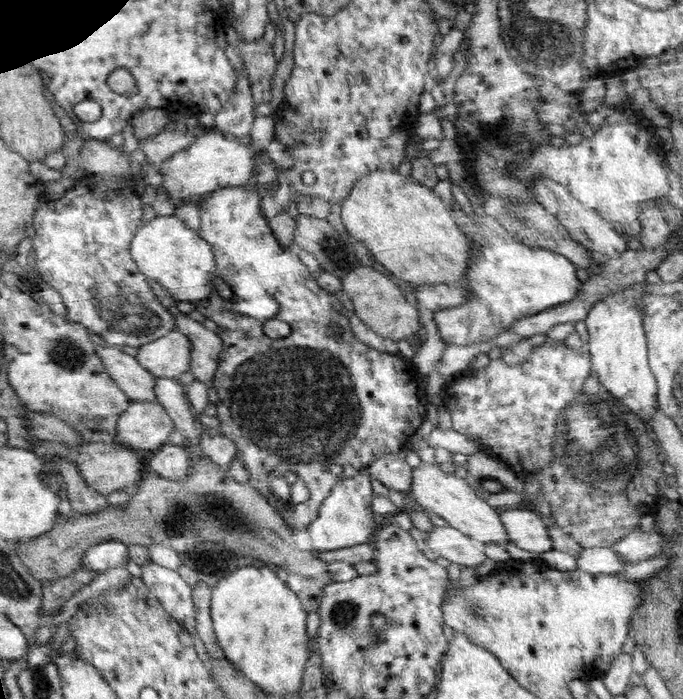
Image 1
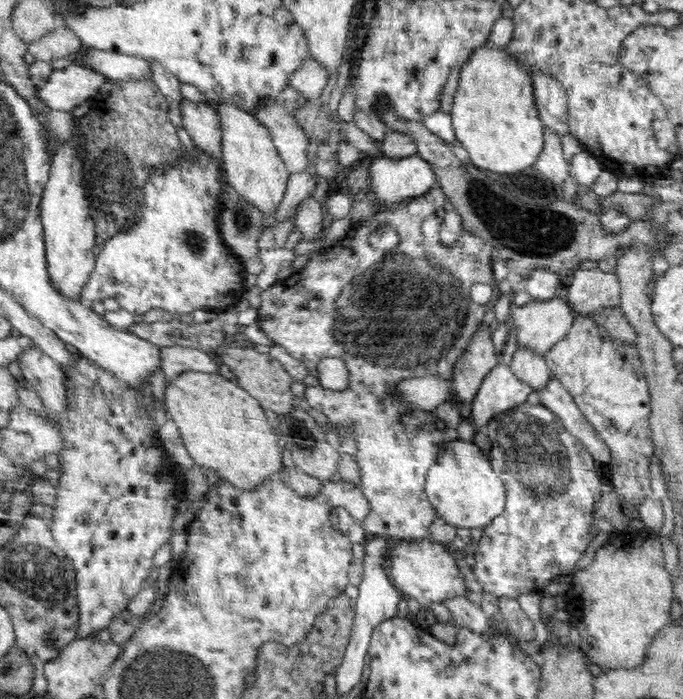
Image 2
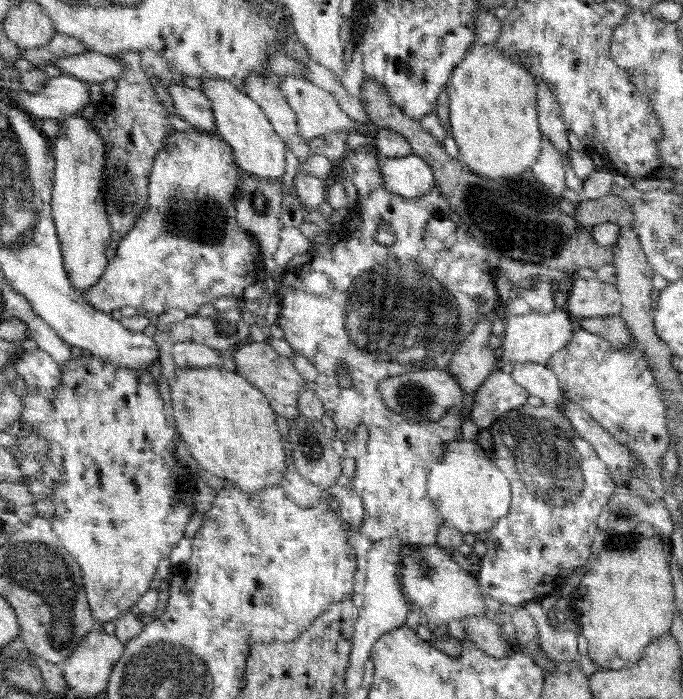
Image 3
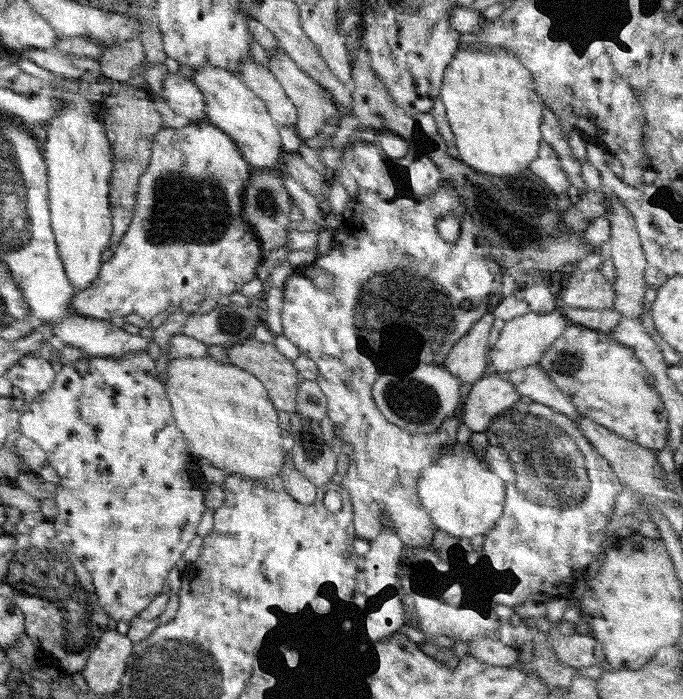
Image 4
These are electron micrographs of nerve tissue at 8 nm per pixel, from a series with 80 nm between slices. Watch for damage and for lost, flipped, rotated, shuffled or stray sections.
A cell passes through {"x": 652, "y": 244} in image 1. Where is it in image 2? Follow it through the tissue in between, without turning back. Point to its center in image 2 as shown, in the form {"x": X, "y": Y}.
{"x": 3, "y": 394}

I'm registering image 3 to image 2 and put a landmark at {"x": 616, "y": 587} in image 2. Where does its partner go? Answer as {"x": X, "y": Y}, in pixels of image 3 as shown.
{"x": 619, "y": 588}

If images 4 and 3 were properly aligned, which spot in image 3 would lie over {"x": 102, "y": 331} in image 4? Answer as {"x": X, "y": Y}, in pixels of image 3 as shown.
{"x": 103, "y": 326}

